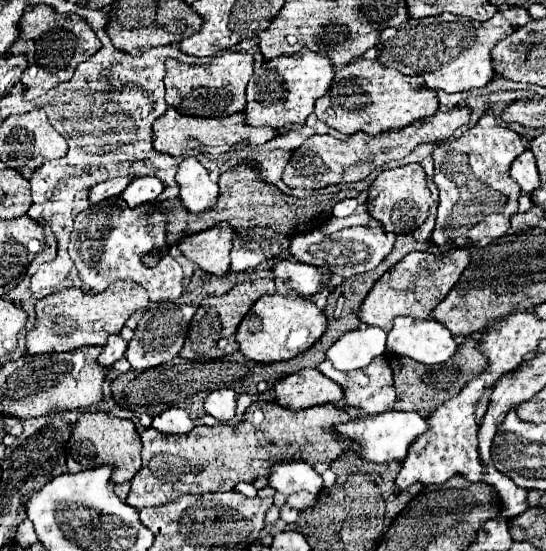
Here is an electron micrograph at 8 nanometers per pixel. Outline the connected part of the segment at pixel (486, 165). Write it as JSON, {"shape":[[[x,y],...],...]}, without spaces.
{"shape":[[[486,106],[474,128],[466,130],[460,138],[454,138],[444,146],[436,146],[434,150],[434,182],[440,190],[440,204],[432,242],[454,242],[456,248],[464,248],[474,244],[486,246],[504,236],[510,228],[510,216],[518,210],[520,186],[516,186],[508,170],[510,164],[526,150],[522,138],[512,128],[498,126],[492,106]]]}

